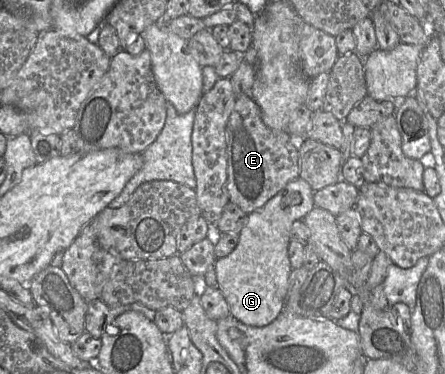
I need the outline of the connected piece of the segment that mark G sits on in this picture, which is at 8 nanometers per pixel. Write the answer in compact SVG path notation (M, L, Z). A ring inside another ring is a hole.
M296 178L264 206L248 214L236 248L228 256L216 260L217 287L227 301L230 314L241 323L264 327L285 309L293 270L288 255L291 226L314 207L314 190L304 179Z

